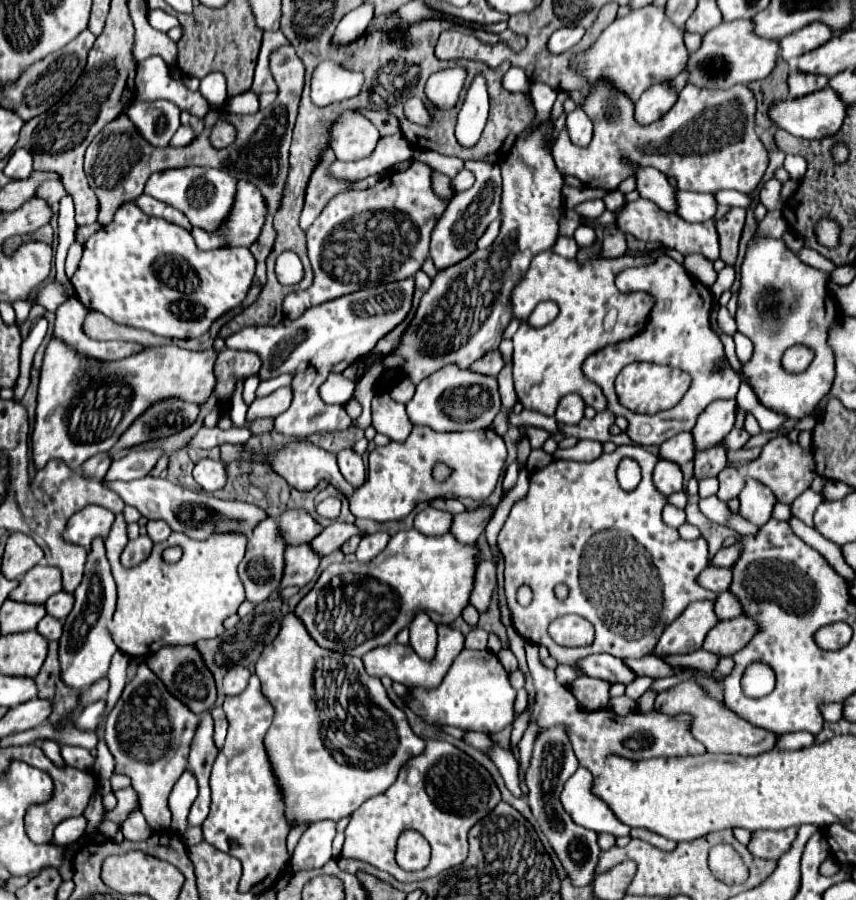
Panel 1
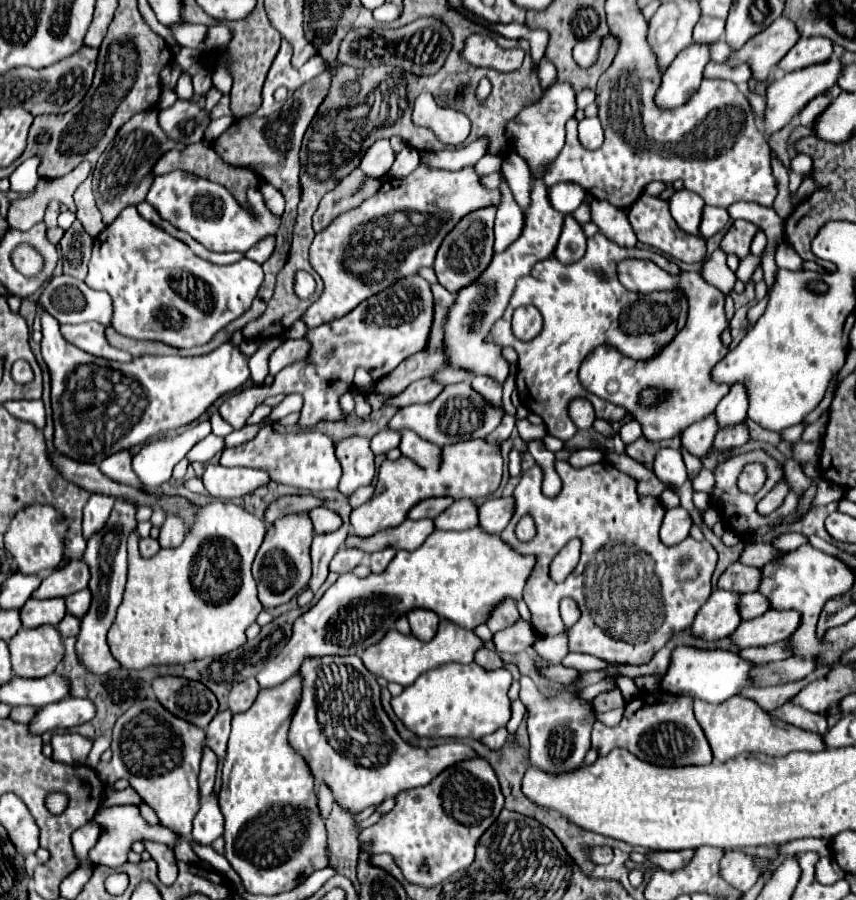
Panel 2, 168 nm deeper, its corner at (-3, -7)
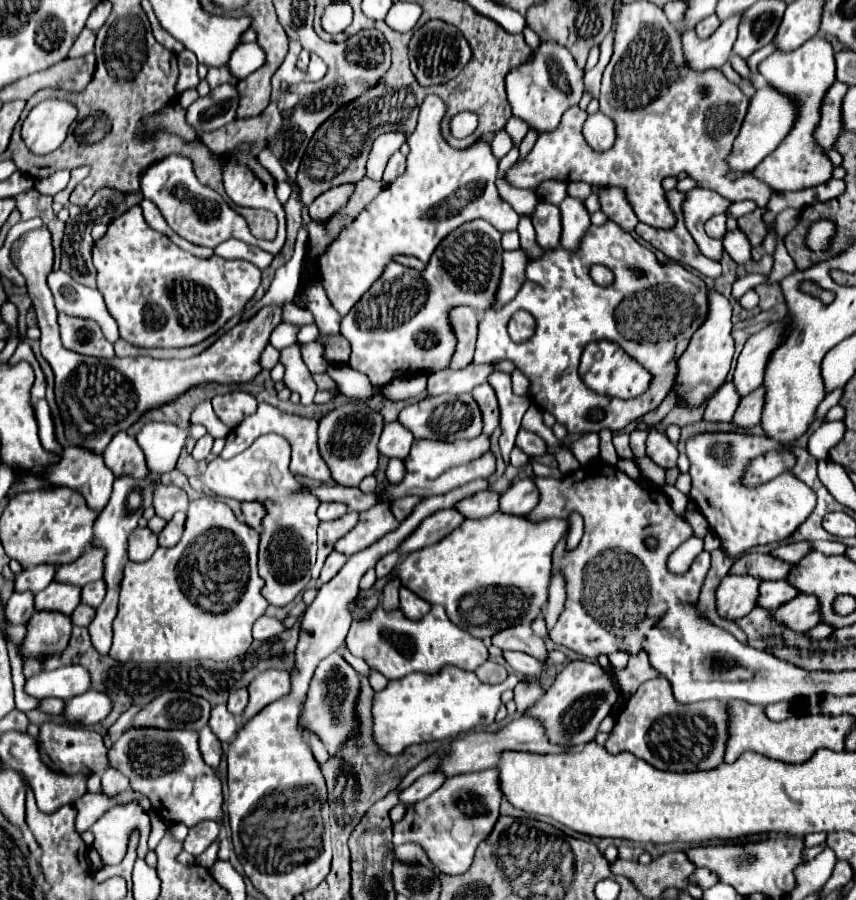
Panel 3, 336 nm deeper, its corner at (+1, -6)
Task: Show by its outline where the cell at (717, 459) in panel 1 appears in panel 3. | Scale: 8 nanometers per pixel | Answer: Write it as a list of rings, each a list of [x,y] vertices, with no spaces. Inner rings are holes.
[[[759,387],[755,393],[751,393],[751,395],[747,395],[747,397],[741,399],[739,407],[735,409],[733,423],[735,423],[737,427],[751,429],[751,427],[759,425],[761,409],[763,409],[763,387]]]

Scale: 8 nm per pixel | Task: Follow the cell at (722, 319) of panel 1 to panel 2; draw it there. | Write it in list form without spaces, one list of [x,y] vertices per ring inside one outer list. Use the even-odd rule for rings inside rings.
[[[715,250],[713,256],[705,262],[701,276],[709,284],[717,286],[719,290],[723,290],[727,294],[727,318],[733,318],[733,302],[729,298],[729,292],[731,292],[737,278],[735,278],[735,272],[731,272],[729,266],[725,264],[725,258],[727,258],[727,254],[723,250]]]

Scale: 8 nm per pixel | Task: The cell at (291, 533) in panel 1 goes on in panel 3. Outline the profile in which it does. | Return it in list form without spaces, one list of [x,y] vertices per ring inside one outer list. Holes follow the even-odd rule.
[[[321,503],[317,509],[317,517],[321,521],[331,521],[331,519],[339,519],[347,513],[347,507],[343,503]]]

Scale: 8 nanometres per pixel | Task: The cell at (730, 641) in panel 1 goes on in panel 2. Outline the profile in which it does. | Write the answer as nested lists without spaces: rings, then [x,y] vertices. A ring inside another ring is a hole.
[[[769,610],[759,618],[741,622],[731,638],[739,648],[769,646],[773,642],[791,638],[791,634],[795,634],[799,628],[799,622],[801,614],[797,610]]]

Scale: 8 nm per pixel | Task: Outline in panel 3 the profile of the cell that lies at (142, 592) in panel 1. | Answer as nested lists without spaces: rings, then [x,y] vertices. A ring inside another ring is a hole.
[[[211,497],[191,501],[183,537],[175,547],[157,549],[143,563],[127,563],[109,655],[123,663],[183,663],[193,659],[229,661],[245,653],[253,641],[251,627],[267,609],[267,601],[261,595],[265,581],[257,575],[257,545],[259,533],[239,521],[229,505]]]

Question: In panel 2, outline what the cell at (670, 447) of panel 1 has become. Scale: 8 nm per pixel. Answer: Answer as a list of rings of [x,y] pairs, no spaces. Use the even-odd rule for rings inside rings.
[[[709,414],[709,418],[703,418],[701,422],[695,422],[687,430],[683,430],[681,444],[693,456],[703,456],[707,448],[713,444],[717,430],[719,430],[719,424],[715,422],[715,414]]]

